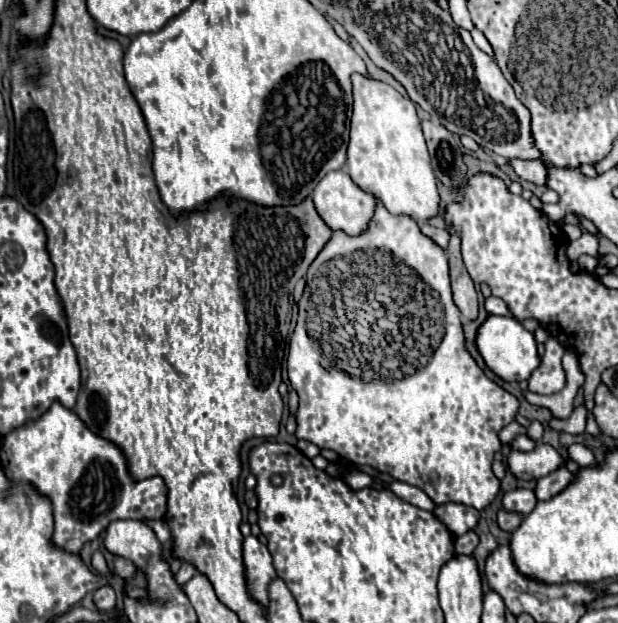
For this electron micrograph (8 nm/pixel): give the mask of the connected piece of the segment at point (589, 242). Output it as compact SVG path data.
M588 233L588 235L582 235L576 241L570 241L570 245L568 245L568 259L576 261L584 253L588 253L592 257L598 255L598 239L596 239L596 235Z

